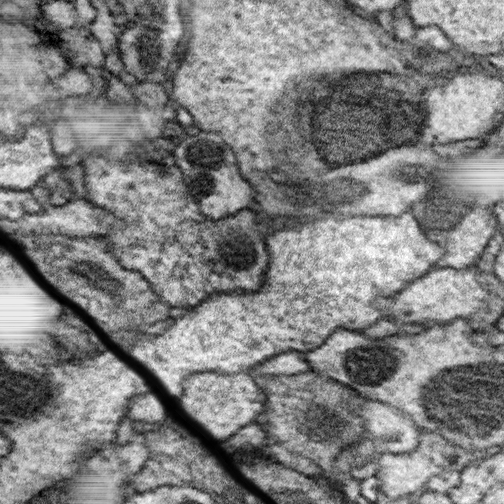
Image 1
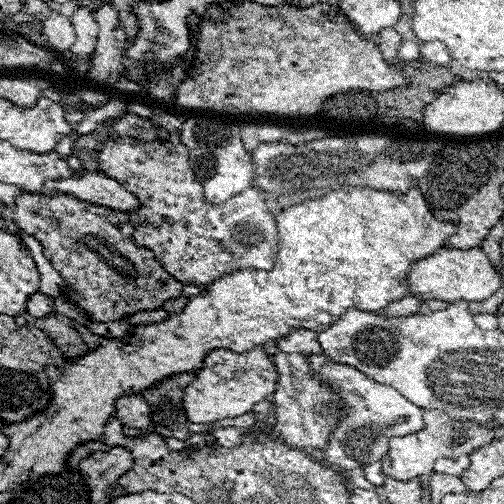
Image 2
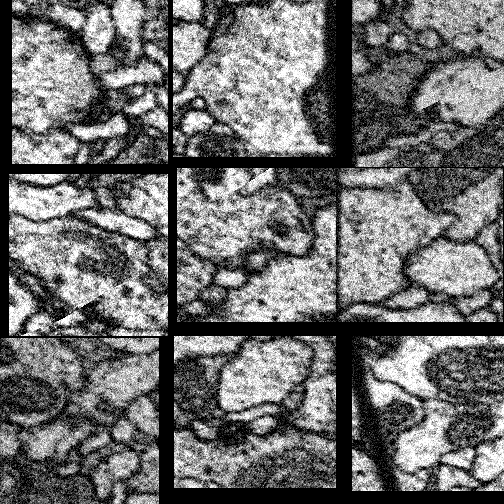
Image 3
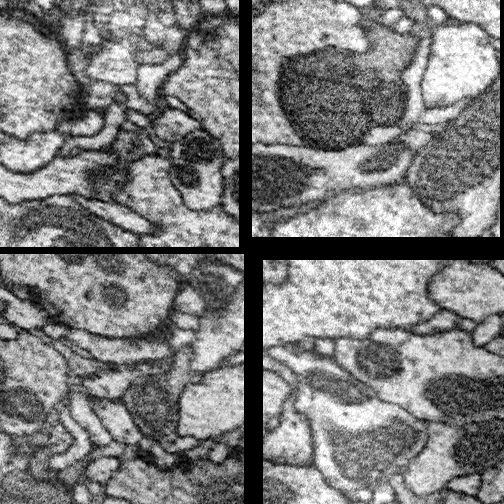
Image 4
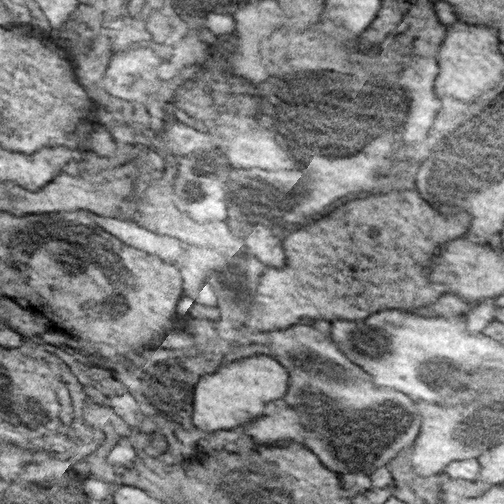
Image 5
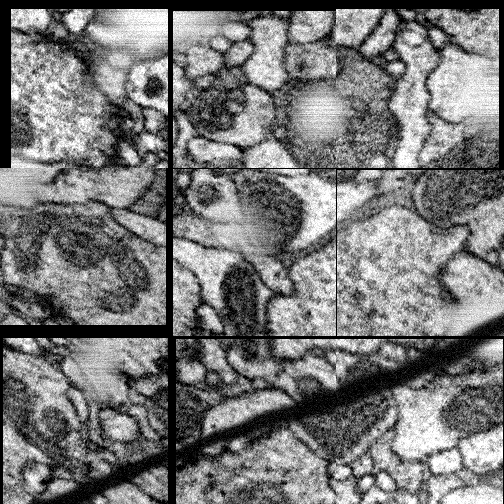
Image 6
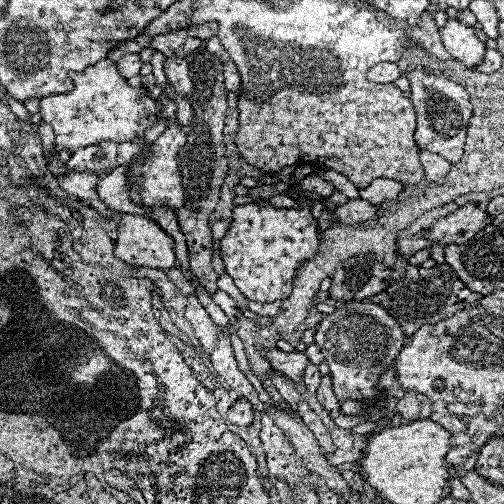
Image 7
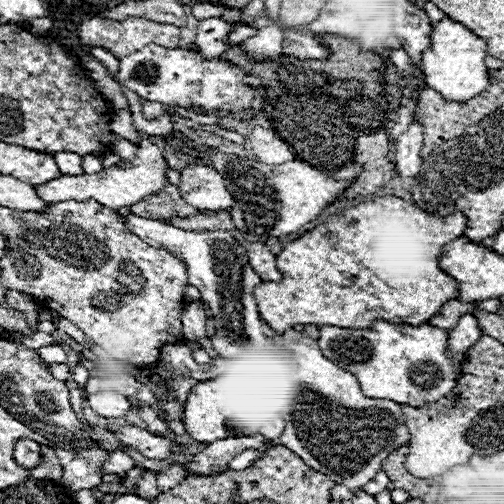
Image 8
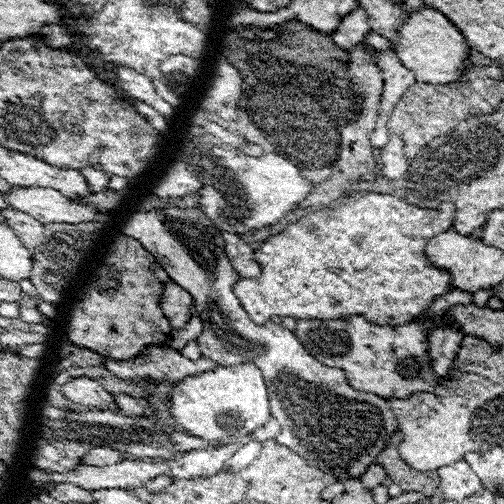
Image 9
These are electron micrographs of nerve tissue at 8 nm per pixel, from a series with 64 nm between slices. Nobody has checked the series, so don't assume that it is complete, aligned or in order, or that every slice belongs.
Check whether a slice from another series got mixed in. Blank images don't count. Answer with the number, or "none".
7

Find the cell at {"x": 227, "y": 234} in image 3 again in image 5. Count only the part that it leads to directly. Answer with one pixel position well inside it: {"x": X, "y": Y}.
{"x": 160, "y": 213}

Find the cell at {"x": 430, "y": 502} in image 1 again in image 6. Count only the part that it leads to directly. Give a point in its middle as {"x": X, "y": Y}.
{"x": 438, "y": 485}

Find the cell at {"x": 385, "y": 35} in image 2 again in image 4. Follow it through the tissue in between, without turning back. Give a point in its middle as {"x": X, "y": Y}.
{"x": 390, "y": 17}

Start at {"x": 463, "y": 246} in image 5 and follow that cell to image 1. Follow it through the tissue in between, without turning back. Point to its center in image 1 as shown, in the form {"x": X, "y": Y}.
{"x": 444, "y": 294}

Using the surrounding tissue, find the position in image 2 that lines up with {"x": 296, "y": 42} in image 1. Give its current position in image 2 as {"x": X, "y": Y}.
{"x": 299, "y": 59}

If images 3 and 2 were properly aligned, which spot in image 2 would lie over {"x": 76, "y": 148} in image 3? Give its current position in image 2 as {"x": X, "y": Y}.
{"x": 67, "y": 125}

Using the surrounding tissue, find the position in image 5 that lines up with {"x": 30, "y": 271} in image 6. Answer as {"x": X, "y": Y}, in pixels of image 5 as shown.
{"x": 22, "y": 282}

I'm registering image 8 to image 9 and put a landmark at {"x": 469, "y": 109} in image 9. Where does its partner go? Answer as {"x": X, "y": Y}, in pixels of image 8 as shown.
{"x": 481, "y": 113}

